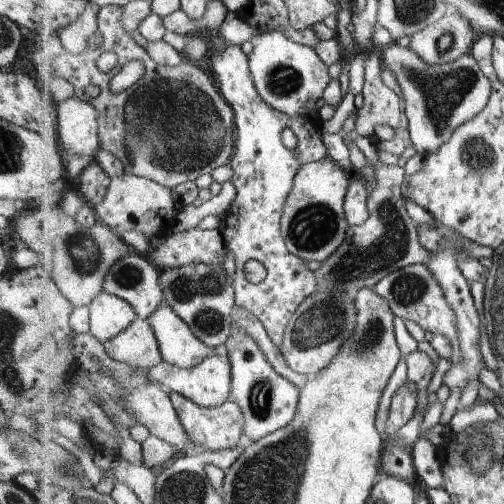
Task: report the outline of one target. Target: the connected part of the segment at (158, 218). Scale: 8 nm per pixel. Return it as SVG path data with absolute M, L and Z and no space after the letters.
M131 173L112 177L112 183L105 198L95 205L96 218L113 229L118 235L127 231L143 231L151 240L165 240L172 236L173 228L177 226L177 212L179 210L173 191L164 187L153 179L139 177Z

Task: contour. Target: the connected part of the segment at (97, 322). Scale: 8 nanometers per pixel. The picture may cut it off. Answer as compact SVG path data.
M101 293L90 304L90 332L102 343L106 343L127 330L138 317L129 301L117 295Z

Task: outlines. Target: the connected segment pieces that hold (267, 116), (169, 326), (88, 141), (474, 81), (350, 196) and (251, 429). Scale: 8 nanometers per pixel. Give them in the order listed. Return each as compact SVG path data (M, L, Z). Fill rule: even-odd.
M224 39L223 42L225 44L219 47L213 54L209 54L208 62L206 66L209 67L211 73L215 73L215 76L219 79L219 86L221 87L222 95L229 101L229 104L233 105L234 115L235 115L235 124L236 124L236 139L237 144L233 153L232 158L230 159L230 165L233 167L234 173L232 176L232 184L236 189L236 198L231 203L229 207L230 214L222 221L222 226L219 228L218 233L220 235L220 240L222 243L227 245L229 251L232 251L235 256L235 274L234 276L234 287L236 288L236 306L244 309L248 313L254 314L267 329L269 336L272 338L272 341L279 347L282 348L284 345L284 340L286 337L286 330L288 324L291 322L293 316L295 316L295 312L298 311L298 308L307 300L313 293L316 293L319 289L317 286L317 278L316 278L316 270L312 267L311 262L306 261L303 257L298 257L296 254L293 254L289 247L287 246L286 240L282 235L282 220L284 218L284 212L286 209L286 202L292 193L294 182L297 176L297 173L300 171L302 166L305 166L309 163L319 162L325 158L328 158L328 148L325 146L323 133L321 132L321 126L319 124L319 120L311 120L303 117L295 117L291 118L278 110L275 110L270 104L267 104L267 101L263 100L263 97L259 94L257 87L255 86L255 82L252 77L252 70L250 68L250 58L248 57L243 50L241 50L241 46L238 44L227 43ZM285 130L292 130L296 135L297 142L294 148L289 148L285 142L283 142L283 132ZM249 260L258 260L261 264L263 264L269 272L267 278L264 278L258 284L251 284L251 282L247 282L247 276L245 276L245 264L249 262Z
M163 302L148 321L155 331L163 358L168 363L190 369L199 366L219 350L203 343L167 302Z
M71 97L58 103L58 140L61 151L95 160L101 148L98 133L100 114L81 97Z
M394 41L381 50L383 65L387 65L397 77L398 84L405 98L405 113L409 120L410 138L413 151L419 153L423 158L436 153L446 142L451 140L455 131L480 112L485 110L492 95L492 82L481 70L480 65L471 54L463 55L454 63L444 65L430 65L424 61L413 49L403 46Z
M352 171L350 187L345 199L344 209L350 226L361 226L369 218L370 188L367 181Z
M234 330L225 348L232 362L231 398L243 409L246 420L245 440L254 443L291 423L297 416L301 389L275 372L260 344L245 331Z

